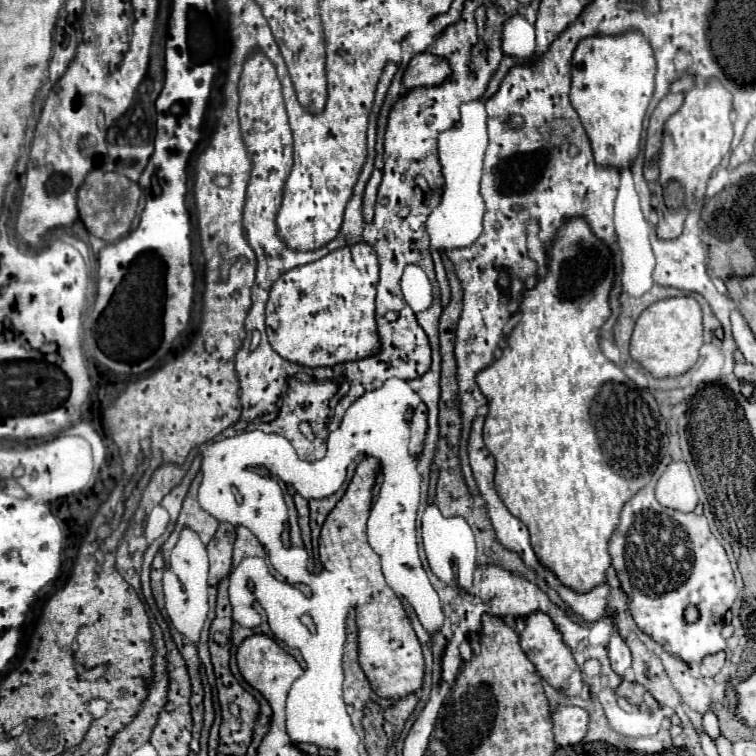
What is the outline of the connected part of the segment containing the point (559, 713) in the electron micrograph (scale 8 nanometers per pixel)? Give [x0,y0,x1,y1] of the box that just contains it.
[553,706,589,746]

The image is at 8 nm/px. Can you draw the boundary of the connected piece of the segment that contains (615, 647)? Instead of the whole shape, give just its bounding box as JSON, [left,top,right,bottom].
[609,630,631,676]

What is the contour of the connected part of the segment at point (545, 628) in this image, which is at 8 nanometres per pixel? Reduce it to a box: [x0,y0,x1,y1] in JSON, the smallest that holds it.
[521,612,583,698]

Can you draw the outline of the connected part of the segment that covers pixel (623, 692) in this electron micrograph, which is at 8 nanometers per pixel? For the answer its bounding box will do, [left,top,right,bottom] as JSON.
[619,680,647,706]

